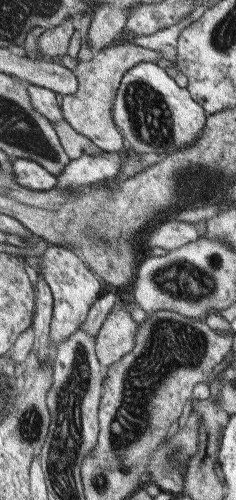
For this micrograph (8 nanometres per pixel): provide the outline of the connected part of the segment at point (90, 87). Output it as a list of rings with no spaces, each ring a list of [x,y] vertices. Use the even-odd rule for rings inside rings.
[[[131,39],[115,42],[94,52],[90,61],[77,63],[75,74],[78,76],[79,88],[74,94],[63,95],[63,120],[102,151],[117,153],[126,148],[124,136],[112,120],[112,107],[124,73],[140,62],[163,63],[163,56],[157,50],[133,44]]]

